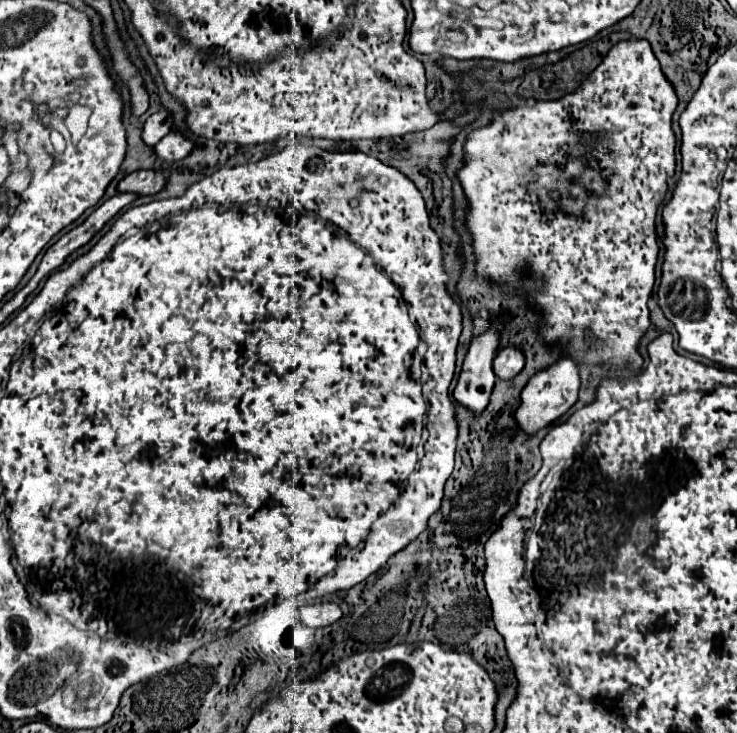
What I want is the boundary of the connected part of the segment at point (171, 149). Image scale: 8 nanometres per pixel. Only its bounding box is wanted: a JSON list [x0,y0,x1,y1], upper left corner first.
[154,131,192,163]

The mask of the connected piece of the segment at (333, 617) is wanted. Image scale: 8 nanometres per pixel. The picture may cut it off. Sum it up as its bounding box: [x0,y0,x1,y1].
[300,603,342,627]

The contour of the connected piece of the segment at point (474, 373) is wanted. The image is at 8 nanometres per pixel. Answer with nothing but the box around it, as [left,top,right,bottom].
[454,329,498,413]

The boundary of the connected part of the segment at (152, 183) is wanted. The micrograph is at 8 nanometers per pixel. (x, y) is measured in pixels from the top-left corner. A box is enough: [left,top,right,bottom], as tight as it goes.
[118,171,164,195]

